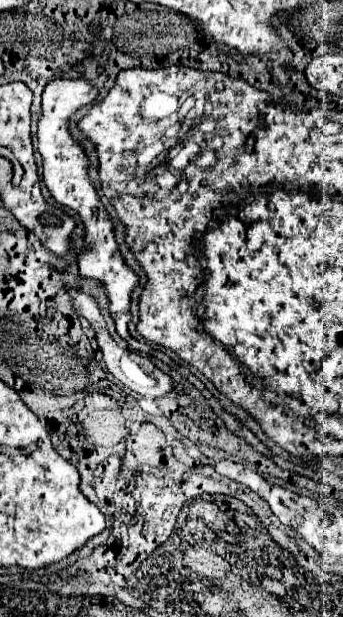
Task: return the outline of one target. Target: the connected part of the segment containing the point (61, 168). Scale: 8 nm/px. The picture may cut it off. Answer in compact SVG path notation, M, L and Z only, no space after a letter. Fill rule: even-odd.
M54 79L46 85L44 93L42 93L42 117L38 121L38 151L42 155L42 165L44 165L44 185L48 187L50 195L54 197L54 201L58 205L64 205L68 209L72 209L84 223L84 243L86 243L86 251L78 255L78 273L84 279L92 279L96 283L102 285L102 289L108 295L108 313L114 319L116 325L116 333L136 351L142 353L150 353L152 357L168 363L170 367L174 367L182 377L186 377L190 383L198 381L186 367L176 365L166 353L156 351L152 345L142 343L132 339L132 335L128 333L128 321L130 321L130 293L138 283L138 277L132 269L128 269L124 265L124 259L118 253L118 245L114 241L114 229L112 223L106 215L106 211L102 209L102 203L98 201L98 195L88 179L88 159L82 151L82 147L74 141L74 137L68 131L66 121L70 119L70 115L92 103L98 95L98 89L92 87L90 83L86 83L84 79Z

